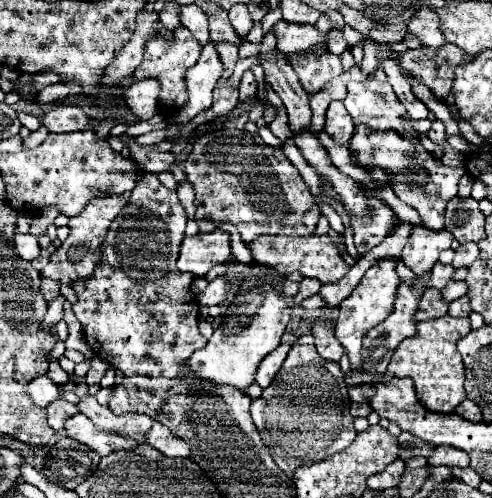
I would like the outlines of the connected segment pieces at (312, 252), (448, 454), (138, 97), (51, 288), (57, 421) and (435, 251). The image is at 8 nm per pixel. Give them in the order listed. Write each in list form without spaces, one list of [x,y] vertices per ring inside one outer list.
[[[258,235],[254,241],[246,243],[252,251],[252,257],[256,263],[274,267],[280,275],[290,275],[294,271],[304,273],[304,277],[314,277],[322,283],[336,283],[342,279],[350,265],[342,259],[340,249],[328,235],[312,235],[312,237],[270,237],[270,235]]]
[[[436,447],[434,453],[428,457],[428,465],[446,465],[446,467],[468,467],[470,459],[464,451],[452,449],[452,447]]]
[[[136,81],[124,91],[124,103],[140,121],[146,121],[152,119],[156,113],[158,93],[160,93],[158,81]]]
[[[42,279],[40,291],[42,291],[42,295],[44,295],[46,301],[52,301],[52,299],[60,297],[60,283],[52,281],[52,279]]]
[[[58,399],[58,401],[54,401],[52,405],[48,405],[46,411],[48,411],[48,425],[50,425],[54,431],[64,431],[64,421],[66,421],[68,417],[76,415],[76,413],[78,413],[78,407],[72,405],[72,403],[68,403],[68,401]]]
[[[414,227],[408,245],[402,251],[402,263],[410,267],[416,275],[424,275],[438,261],[440,251],[448,249],[452,243],[452,233],[430,231],[426,227]]]

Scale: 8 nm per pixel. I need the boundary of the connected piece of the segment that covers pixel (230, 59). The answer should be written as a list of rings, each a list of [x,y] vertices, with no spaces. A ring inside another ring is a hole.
[[[220,43],[220,45],[216,45],[218,47],[218,53],[220,53],[220,59],[222,59],[222,63],[224,63],[224,73],[222,73],[222,77],[230,77],[232,75],[232,71],[234,71],[234,65],[236,65],[236,61],[238,61],[238,47],[236,45],[232,45],[232,43]]]

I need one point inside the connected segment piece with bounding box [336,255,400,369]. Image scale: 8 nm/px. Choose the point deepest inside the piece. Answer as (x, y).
(370, 303)

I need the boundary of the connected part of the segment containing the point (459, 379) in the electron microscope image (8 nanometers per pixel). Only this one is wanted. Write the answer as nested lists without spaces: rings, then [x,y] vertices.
[[[450,315],[422,321],[416,325],[416,335],[404,339],[396,347],[392,361],[388,365],[388,375],[392,377],[410,377],[414,379],[418,399],[424,407],[434,413],[452,413],[460,401],[466,399],[464,393],[464,365],[456,349],[460,337],[470,333],[470,319],[456,319]]]

